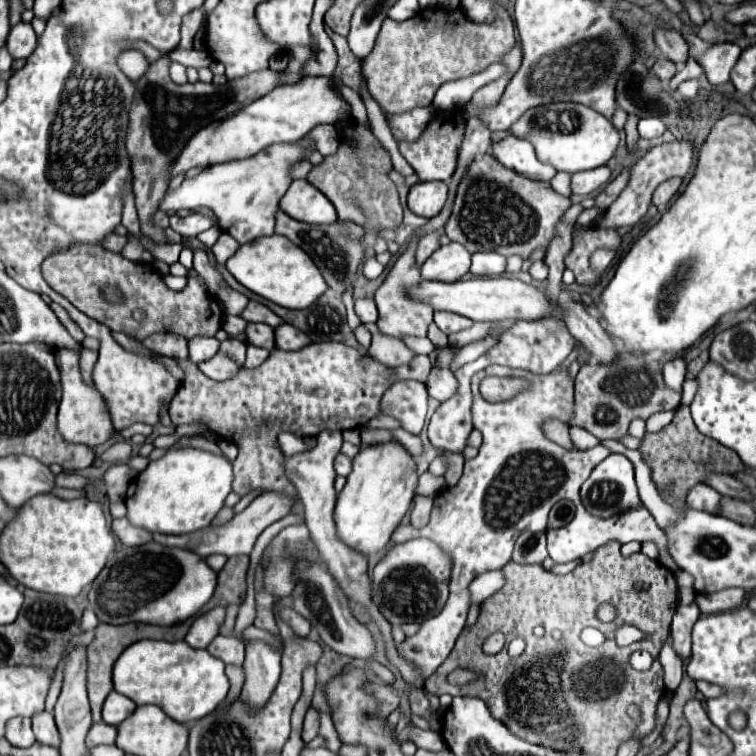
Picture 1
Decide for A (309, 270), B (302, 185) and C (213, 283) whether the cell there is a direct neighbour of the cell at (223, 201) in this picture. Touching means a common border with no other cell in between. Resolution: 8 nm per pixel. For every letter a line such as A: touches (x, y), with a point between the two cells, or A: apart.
A: touches (257, 238)
B: touches (283, 195)
C: apart

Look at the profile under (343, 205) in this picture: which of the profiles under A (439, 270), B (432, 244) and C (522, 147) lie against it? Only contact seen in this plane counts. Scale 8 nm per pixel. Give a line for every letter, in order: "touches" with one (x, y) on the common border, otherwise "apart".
A: apart
B: apart
C: apart

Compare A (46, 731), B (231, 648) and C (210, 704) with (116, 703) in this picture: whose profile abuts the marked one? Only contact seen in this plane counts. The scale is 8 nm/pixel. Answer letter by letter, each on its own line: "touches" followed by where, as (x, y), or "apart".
A: apart
B: apart
C: touches (126, 696)

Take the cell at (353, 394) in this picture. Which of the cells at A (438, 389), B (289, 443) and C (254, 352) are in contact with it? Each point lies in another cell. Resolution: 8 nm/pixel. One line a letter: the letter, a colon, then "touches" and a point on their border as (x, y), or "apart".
A: apart
B: touches (288, 432)
C: touches (259, 365)

